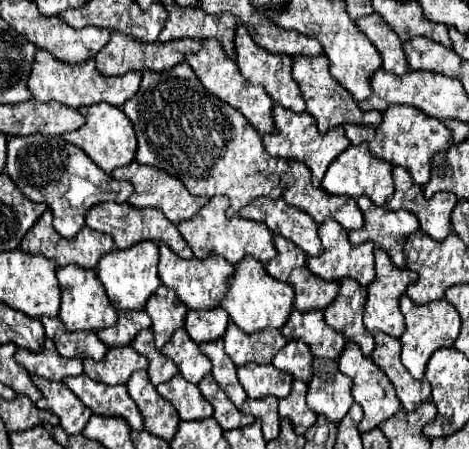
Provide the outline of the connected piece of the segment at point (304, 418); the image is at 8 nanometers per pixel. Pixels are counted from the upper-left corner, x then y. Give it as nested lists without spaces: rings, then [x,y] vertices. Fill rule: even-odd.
[[[294,381],[292,391],[288,397],[280,399],[278,403],[280,417],[288,417],[292,425],[296,427],[296,433],[306,433],[316,423],[316,413],[308,409],[306,405],[306,383],[304,381]]]

